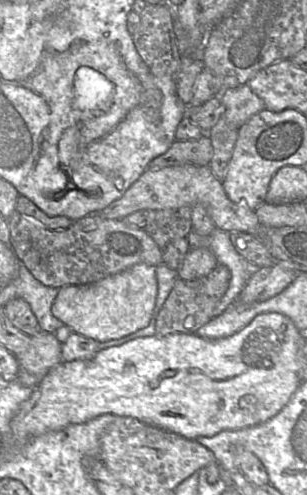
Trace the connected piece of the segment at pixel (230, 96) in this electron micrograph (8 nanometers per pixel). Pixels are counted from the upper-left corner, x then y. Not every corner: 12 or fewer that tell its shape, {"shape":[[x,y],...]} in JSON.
{"shape":[[248,84],[224,90],[224,118],[238,129],[265,109]]}

